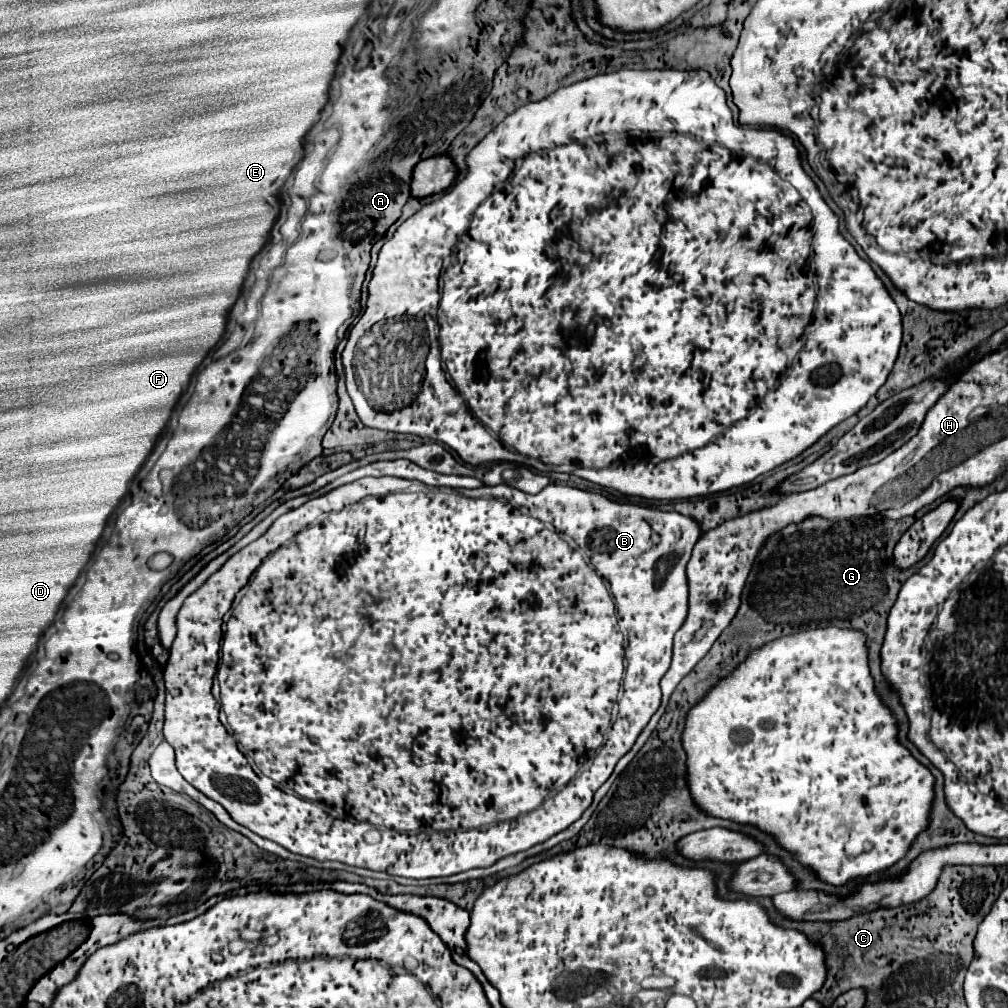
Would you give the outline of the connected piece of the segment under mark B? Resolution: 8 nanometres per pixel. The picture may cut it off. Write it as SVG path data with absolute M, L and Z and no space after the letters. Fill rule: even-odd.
M381 476L361 478L351 484L343 484L323 496L311 498L297 510L283 514L261 538L233 554L221 570L217 570L195 594L183 602L177 614L177 636L165 666L163 726L165 741L175 748L177 770L197 790L217 800L235 822L247 826L267 840L281 844L293 854L309 856L321 862L337 860L349 866L387 872L391 876L434 878L459 874L471 868L487 868L503 856L541 844L581 818L581 814L591 806L597 788L603 786L605 780L613 774L615 764L631 750L637 736L659 708L659 680L671 664L673 636L687 618L689 586L685 566L701 534L703 532L699 522L679 512L663 512L627 501L615 502L601 494L559 484L549 484L533 496L511 486L457 490L427 484L423 486L417 480ZM245 584L245 594L227 620L221 648L221 666L217 672L221 686L221 708L233 730L231 736L219 722L219 706L211 694L211 686L219 661L223 614L231 608L235 594ZM619 630L627 638L625 650L621 650L626 669L619 716L611 726L611 710L617 702L619 680L623 676L621 672L611 672L611 668L619 668L611 658L611 650L617 646L617 638L623 636ZM369 832L377 832L379 838L369 840Z

